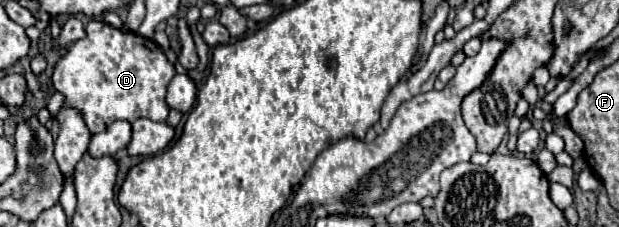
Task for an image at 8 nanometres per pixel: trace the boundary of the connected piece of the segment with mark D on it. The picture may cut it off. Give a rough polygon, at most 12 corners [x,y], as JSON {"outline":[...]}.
{"outline":[[89,21],[53,69],[91,133],[165,121],[175,65]]}

